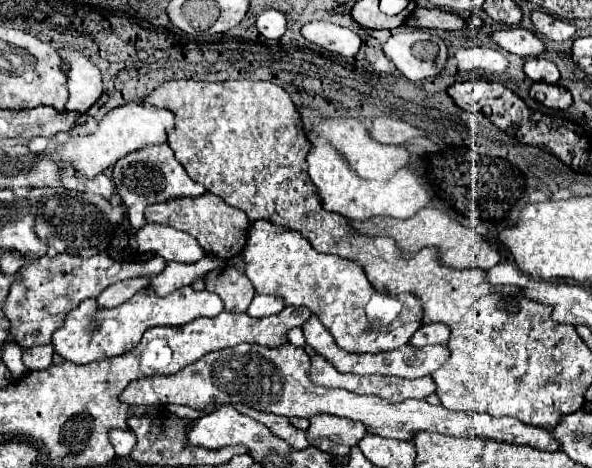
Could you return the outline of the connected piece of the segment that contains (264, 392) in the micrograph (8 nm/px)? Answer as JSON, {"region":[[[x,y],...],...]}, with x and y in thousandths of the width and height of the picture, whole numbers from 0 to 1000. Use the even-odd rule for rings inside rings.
{"region":[[[485,733],[481,741],[438,741],[438,737],[397,737],[390,746],[373,746],[346,759],[333,776],[309,784],[296,801],[258,801],[221,814],[201,844],[215,865],[272,865],[302,861],[326,874],[350,874],[356,865],[410,861],[424,874],[478,887],[478,891],[529,891],[535,882],[559,882],[583,895],[610,900],[620,908],[623,925],[694,942],[708,921],[735,921],[765,934],[826,934],[846,947],[894,951],[910,964],[948,964],[948,947],[931,921],[914,912],[897,912],[870,891],[833,891],[823,882],[789,882],[758,878],[748,865],[728,865],[718,853],[684,853],[677,861],[660,861],[633,844],[606,844],[583,831],[559,831],[525,818],[522,806],[525,767],[508,741]]]}

